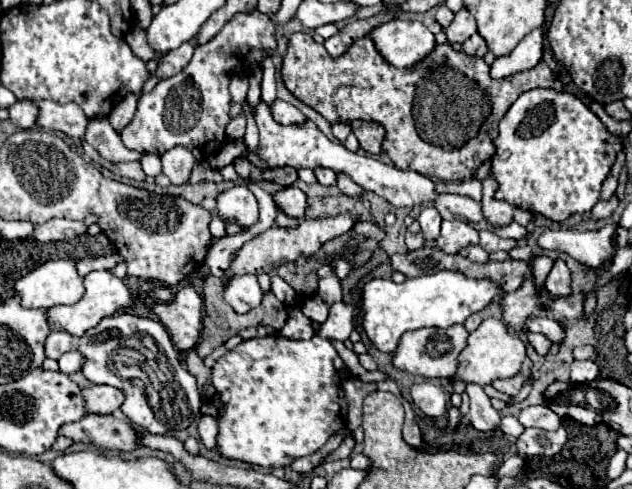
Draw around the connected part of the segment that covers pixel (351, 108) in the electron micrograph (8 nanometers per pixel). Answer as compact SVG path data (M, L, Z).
M297 32L291 36L289 40L289 50L287 50L287 56L283 58L283 82L285 86L289 88L291 94L295 94L301 102L305 102L307 106L311 106L313 110L317 110L325 120L329 120L331 124L333 122L351 122L351 120L373 120L373 122L379 122L383 128L385 128L385 138L383 138L383 150L387 152L387 156L393 160L395 168L399 170L413 170L413 172L419 172L419 174L425 174L429 178L441 178L443 182L453 182L453 180L469 180L475 176L477 168L489 160L493 154L495 154L495 146L491 144L491 140L495 140L495 132L497 132L497 124L499 120L505 116L507 108L525 92L525 90L531 90L531 88L551 88L553 86L553 72L549 70L549 66L545 62L539 62L533 70L525 70L525 72L519 72L519 74L513 74L511 80L493 80L489 76L489 64L485 64L481 58L477 56L467 56L465 52L455 52L449 44L445 46L437 46L425 60L421 60L417 66L413 68L405 68L405 70L399 70L395 66L391 66L375 48L373 40L369 36L365 38L359 38L355 40L355 44L351 44L351 48L339 56L339 58L331 58L329 52L323 48L323 44L317 44L309 34L305 32Z

